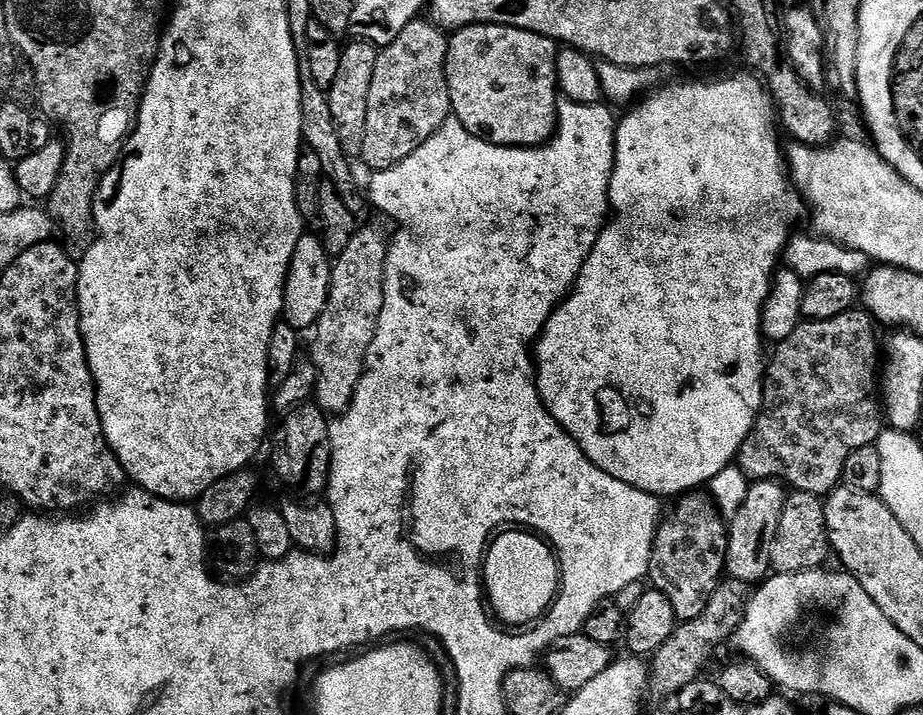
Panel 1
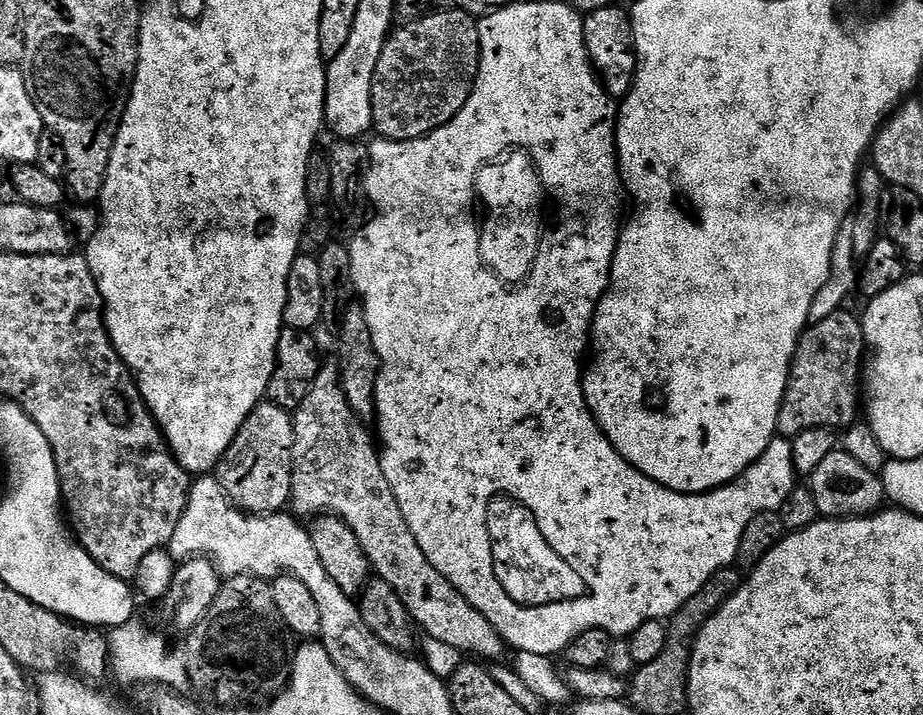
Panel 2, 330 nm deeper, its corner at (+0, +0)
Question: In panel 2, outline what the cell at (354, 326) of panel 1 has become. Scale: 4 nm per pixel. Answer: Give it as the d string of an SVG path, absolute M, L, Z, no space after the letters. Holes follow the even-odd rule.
M325 363L321 367L318 378L314 378L314 386L310 386L310 394L306 394L306 398L302 398L302 406L295 409L292 425L296 441L292 447L291 511L300 518L315 518L327 514L346 522L346 526L350 526L350 530L358 536L358 542L362 544L369 569L379 579L385 580L394 590L394 594L398 594L408 615L412 617L413 625L427 639L442 642L461 654L479 658L484 662L499 661L503 657L500 655L506 652L506 645L500 633L494 630L494 626L490 626L488 619L445 576L438 574L426 554L422 554L422 546L418 546L410 526L406 526L406 518L402 518L398 498L394 498L394 490L390 490L390 482L386 482L386 474L380 465L377 441L373 433L371 436L364 429L367 428L365 421L356 416L354 410L350 410L346 394L340 385L340 370L335 363Z

